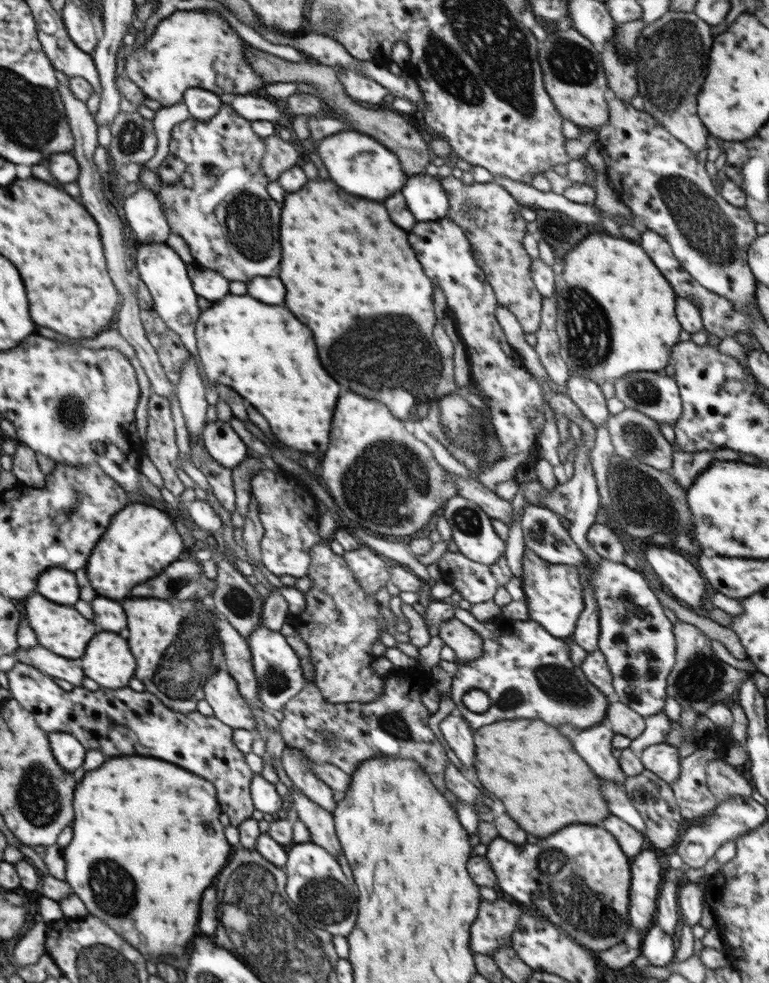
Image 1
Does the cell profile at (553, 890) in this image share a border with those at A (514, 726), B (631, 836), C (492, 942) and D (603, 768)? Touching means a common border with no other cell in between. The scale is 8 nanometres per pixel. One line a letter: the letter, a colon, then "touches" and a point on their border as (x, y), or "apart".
A: touches (568, 825)
B: touches (615, 839)
C: touches (512, 900)
D: apart

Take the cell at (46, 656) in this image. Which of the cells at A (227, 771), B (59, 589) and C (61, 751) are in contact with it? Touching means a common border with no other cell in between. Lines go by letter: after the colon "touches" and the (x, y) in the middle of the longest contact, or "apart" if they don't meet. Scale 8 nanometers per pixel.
A: touches (43, 673)
B: apart
C: apart

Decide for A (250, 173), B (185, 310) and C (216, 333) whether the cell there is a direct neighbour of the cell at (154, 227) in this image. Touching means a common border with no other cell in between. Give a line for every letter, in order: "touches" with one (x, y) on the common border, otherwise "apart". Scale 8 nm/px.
A: touches (166, 219)
B: touches (154, 243)
C: apart

